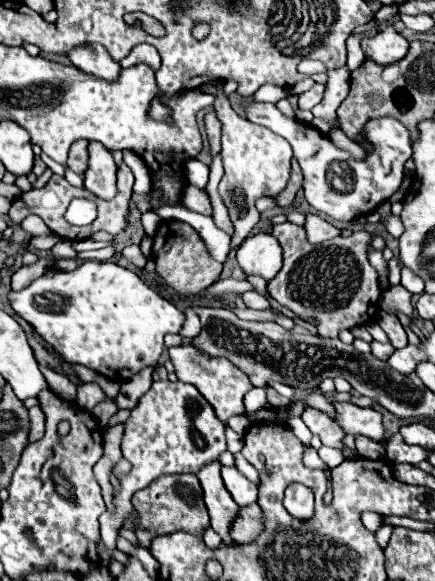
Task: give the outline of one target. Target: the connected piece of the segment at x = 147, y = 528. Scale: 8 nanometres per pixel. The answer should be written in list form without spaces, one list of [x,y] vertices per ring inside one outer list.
[[[174,475],[160,477],[146,489],[132,495],[132,505],[138,511],[138,539],[142,547],[148,549],[154,535],[166,535],[176,531],[188,531],[196,537],[204,537],[204,531],[210,527],[210,515],[204,505],[204,491],[196,475]]]

